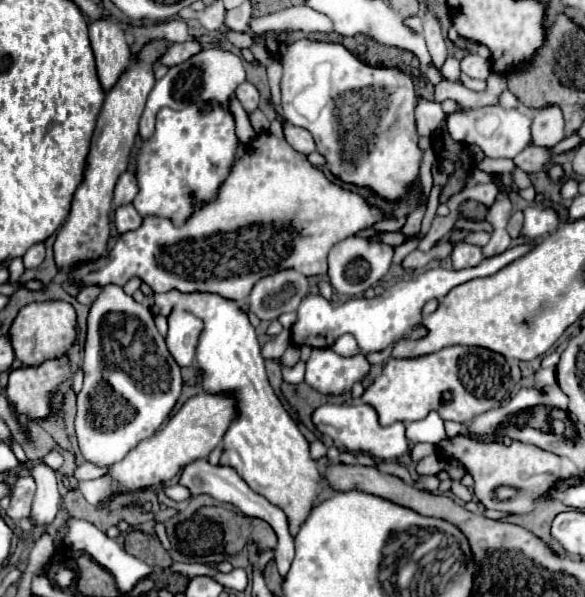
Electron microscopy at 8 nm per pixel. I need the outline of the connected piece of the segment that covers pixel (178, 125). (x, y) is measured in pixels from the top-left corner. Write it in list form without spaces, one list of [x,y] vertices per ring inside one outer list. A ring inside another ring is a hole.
[[[189,105],[183,111],[161,109],[157,113],[155,133],[143,143],[137,157],[139,193],[133,199],[137,213],[141,217],[159,215],[183,223],[195,211],[195,201],[211,199],[225,181],[237,143],[233,115],[223,107],[205,115],[199,113],[199,105]]]

